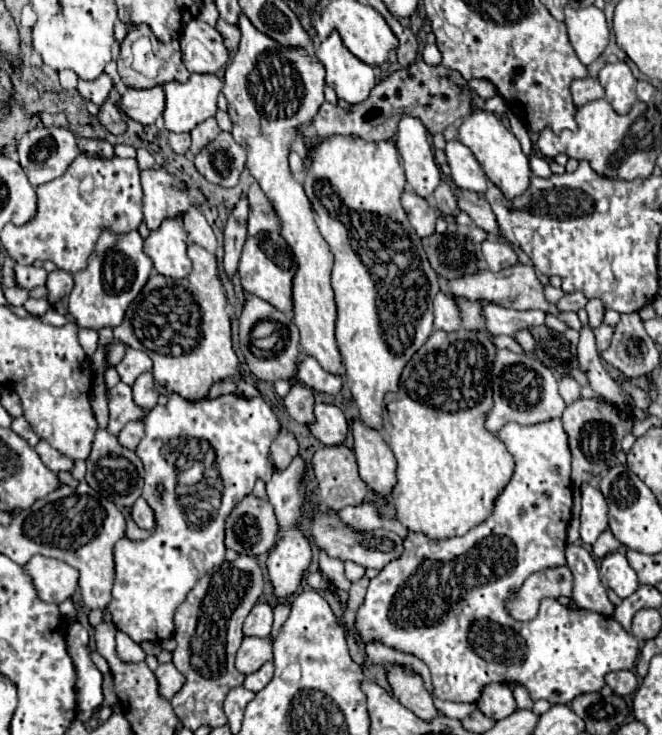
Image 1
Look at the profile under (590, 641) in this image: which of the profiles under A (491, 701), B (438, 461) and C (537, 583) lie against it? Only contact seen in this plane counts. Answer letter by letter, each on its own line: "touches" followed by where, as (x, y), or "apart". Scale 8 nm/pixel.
A: touches (490, 684)
B: touches (492, 508)
C: touches (539, 603)

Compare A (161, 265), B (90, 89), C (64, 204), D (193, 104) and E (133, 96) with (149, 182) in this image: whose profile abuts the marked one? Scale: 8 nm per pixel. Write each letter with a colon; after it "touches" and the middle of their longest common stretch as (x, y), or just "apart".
A: touches (165, 219)
B: apart
C: touches (142, 196)
D: apart
E: apart

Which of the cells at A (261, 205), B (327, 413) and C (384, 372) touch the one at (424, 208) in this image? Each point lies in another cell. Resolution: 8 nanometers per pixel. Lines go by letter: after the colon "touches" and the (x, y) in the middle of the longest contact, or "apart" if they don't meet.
A: apart
B: apart
C: touches (406, 214)

